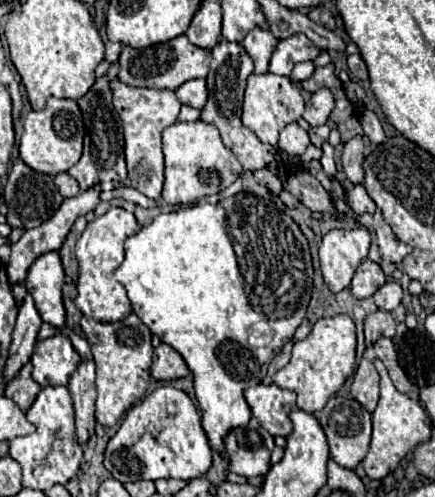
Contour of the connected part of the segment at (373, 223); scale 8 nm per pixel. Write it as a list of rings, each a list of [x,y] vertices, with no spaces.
[[[376,211],[374,215],[360,215],[360,223],[364,223],[366,227],[372,227],[376,231],[376,237],[378,237],[378,245],[380,245],[380,257],[386,259],[386,261],[392,261],[392,263],[400,263],[410,251],[412,247],[398,241],[396,235],[392,233],[390,225],[384,221],[382,213]]]

